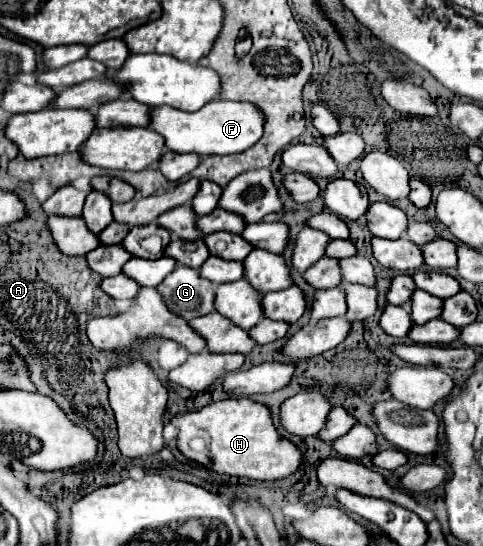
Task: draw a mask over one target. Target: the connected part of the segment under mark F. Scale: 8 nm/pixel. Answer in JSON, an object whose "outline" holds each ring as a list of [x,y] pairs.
{"outline":[[[213,100],[205,104],[197,112],[185,112],[185,110],[175,110],[175,108],[153,108],[151,110],[151,124],[155,132],[159,132],[165,138],[165,144],[173,152],[197,152],[199,156],[207,154],[237,154],[245,152],[257,140],[263,136],[263,126],[265,126],[265,114],[255,108],[255,104],[249,102],[229,102],[229,100]]]}

